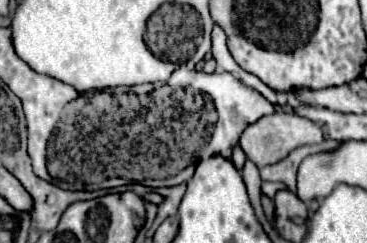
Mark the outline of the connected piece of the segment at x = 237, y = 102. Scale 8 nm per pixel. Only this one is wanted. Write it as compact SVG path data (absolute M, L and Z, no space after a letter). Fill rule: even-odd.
M177 70L167 84L181 84L181 86L191 86L191 88L201 88L201 92L209 94L217 106L217 114L219 120L215 124L213 136L209 140L209 148L213 154L219 154L223 158L231 158L233 148L239 144L239 136L243 134L243 130L249 124L255 124L259 118L267 116L267 114L275 114L277 106L267 102L259 92L255 92L253 88L245 86L241 80L237 80L233 74L229 72L215 72L215 74L205 74L205 72L197 72L197 70Z

